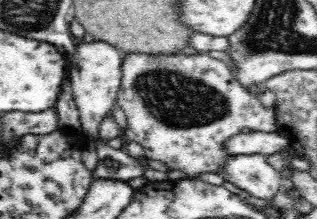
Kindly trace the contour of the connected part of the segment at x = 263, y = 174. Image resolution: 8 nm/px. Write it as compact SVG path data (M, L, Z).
M254 152L254 154L237 154L229 156L216 172L224 181L231 182L234 186L246 191L250 196L262 198L262 200L272 200L278 194L281 185L281 175L275 169L276 164L270 164L268 154Z

